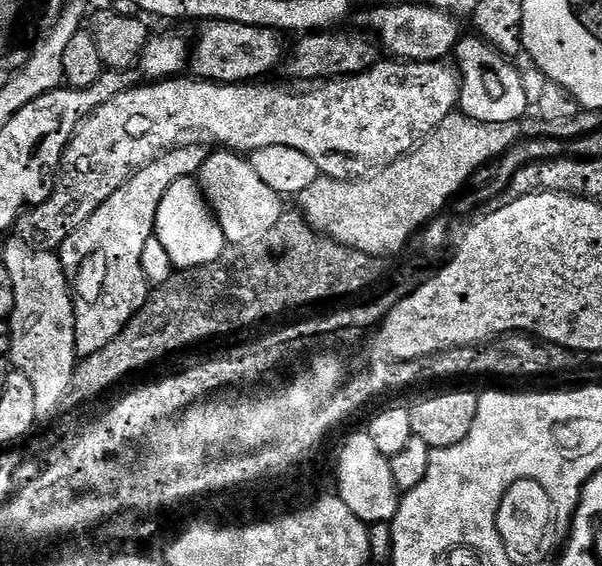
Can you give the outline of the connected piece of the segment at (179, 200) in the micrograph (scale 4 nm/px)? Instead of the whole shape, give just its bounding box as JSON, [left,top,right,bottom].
[155,178,228,270]

